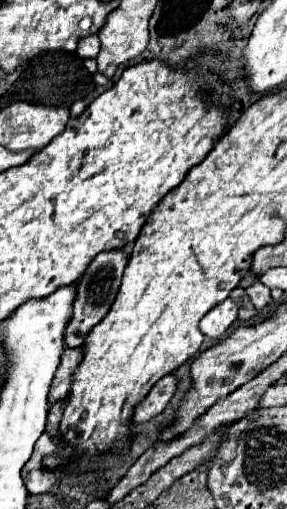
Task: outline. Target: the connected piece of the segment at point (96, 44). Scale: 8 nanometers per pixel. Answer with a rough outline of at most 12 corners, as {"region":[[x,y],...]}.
{"region":[[96,34],[80,38],[76,54],[96,58],[100,38]]}

